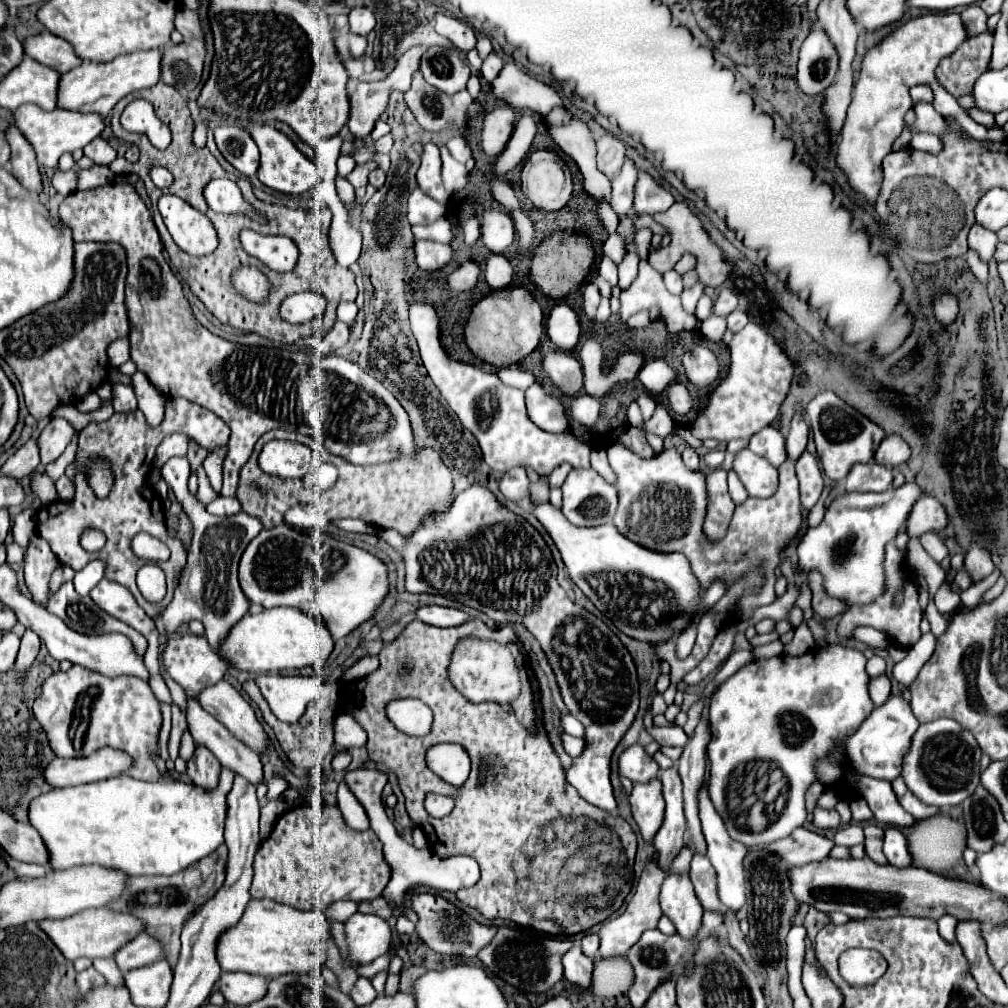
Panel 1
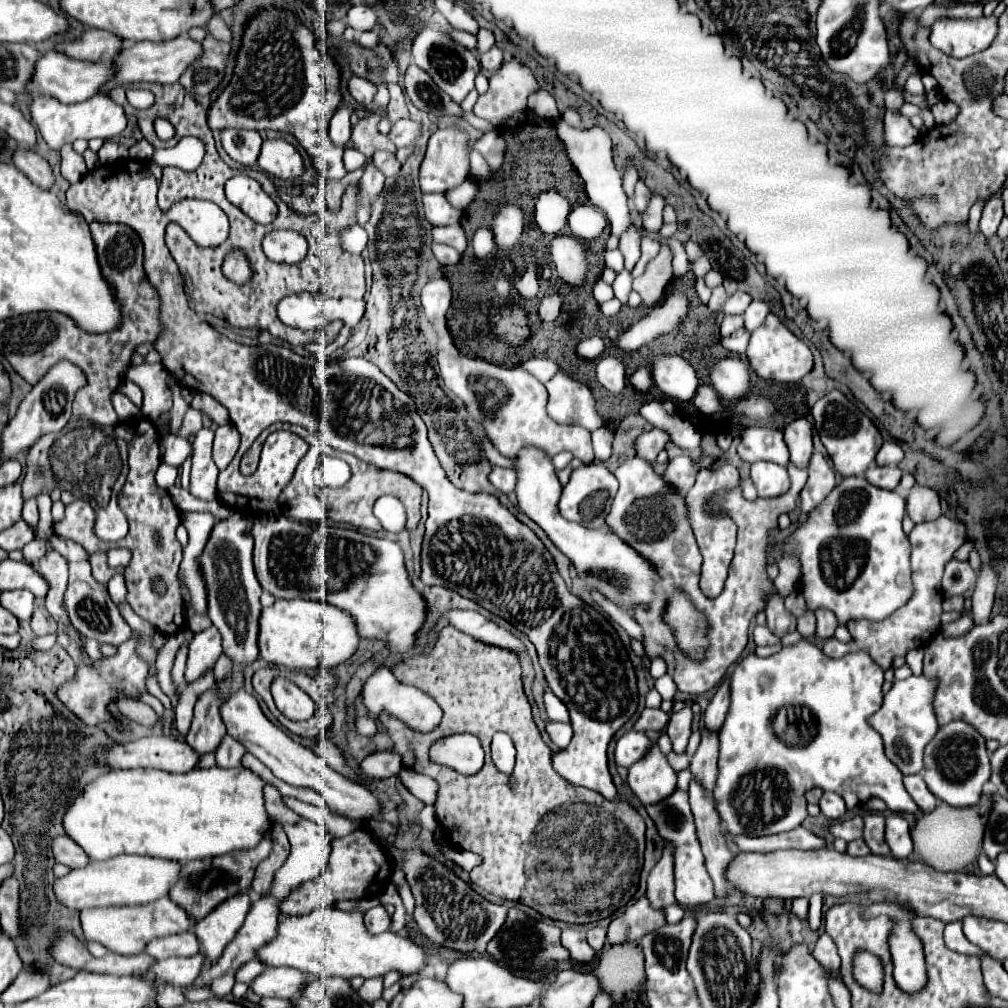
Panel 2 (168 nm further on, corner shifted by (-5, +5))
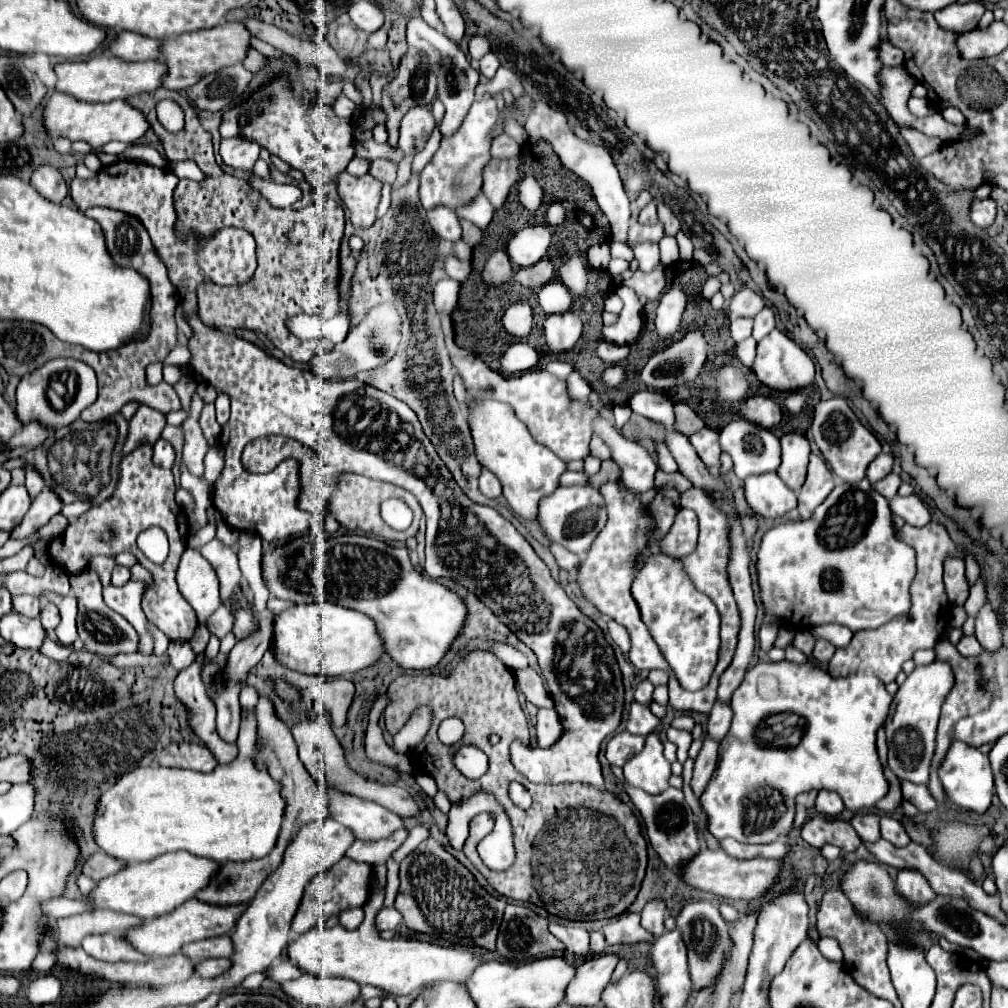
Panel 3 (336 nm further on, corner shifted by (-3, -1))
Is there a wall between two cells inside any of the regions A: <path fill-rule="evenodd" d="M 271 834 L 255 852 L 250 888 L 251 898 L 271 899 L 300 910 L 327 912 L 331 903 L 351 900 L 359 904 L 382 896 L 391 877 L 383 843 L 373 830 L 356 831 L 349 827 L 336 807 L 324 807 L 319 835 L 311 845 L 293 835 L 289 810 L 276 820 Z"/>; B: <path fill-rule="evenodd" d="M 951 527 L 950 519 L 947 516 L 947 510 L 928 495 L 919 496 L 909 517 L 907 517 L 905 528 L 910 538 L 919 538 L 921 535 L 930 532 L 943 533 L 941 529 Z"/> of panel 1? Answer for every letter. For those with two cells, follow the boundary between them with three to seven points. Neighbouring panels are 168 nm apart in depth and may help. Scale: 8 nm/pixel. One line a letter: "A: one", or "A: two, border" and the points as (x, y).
A: one
B: one

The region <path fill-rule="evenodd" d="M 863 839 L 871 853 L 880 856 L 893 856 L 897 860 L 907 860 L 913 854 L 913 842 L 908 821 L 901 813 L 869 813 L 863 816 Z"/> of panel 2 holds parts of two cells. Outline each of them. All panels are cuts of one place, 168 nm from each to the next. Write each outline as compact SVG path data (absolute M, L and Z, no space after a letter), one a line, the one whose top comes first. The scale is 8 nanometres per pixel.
M887 812L885 815L885 837L891 856L907 860L913 854L913 842L908 821L901 813Z
M869 813L863 816L863 839L871 853L880 856L891 855L890 847L886 842L885 827L886 813Z

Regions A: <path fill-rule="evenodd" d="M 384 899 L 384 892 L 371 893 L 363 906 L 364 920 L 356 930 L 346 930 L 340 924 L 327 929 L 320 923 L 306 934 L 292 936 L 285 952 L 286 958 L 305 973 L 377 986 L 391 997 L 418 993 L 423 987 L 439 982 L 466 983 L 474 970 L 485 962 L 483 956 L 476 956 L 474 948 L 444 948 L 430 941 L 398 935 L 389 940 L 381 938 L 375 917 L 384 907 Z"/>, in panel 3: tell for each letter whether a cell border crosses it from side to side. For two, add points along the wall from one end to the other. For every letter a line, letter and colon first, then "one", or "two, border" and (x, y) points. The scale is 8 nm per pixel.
A: one

